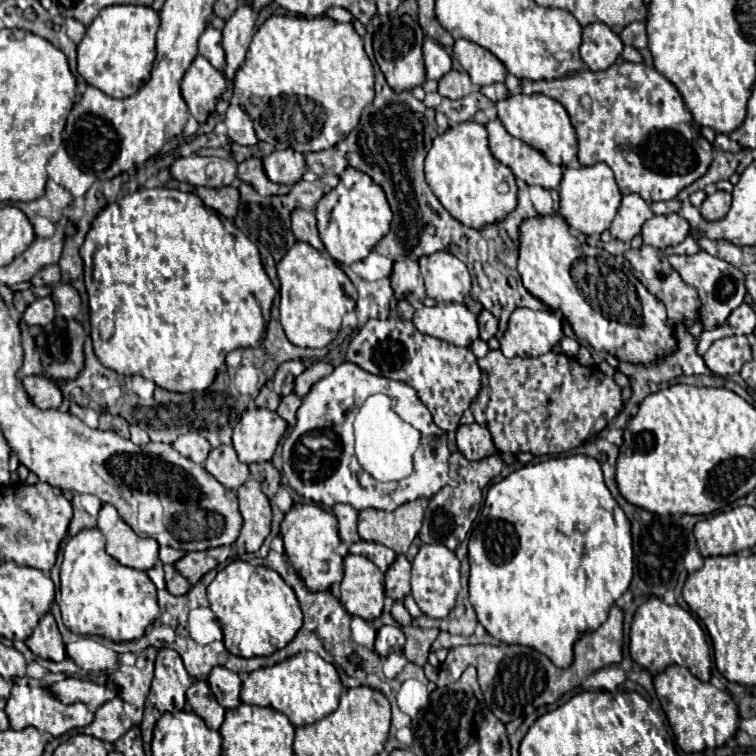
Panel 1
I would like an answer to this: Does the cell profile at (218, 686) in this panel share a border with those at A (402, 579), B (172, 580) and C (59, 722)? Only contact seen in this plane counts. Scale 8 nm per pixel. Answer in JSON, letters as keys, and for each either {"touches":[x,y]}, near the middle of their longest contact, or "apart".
{"A":"apart","B":"apart","C":"apart"}

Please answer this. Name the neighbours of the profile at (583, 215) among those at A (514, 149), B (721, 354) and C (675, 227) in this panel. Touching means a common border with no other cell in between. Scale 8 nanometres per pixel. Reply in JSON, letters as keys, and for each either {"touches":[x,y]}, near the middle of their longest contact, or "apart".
{"A":{"touches":[562,178]},"B":"apart","C":"apart"}

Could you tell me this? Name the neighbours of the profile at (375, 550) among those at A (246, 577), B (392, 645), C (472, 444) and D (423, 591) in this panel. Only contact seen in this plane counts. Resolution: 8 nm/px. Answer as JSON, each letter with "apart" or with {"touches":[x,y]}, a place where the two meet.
{"A":"apart","B":"apart","C":"apart","D":"apart"}

